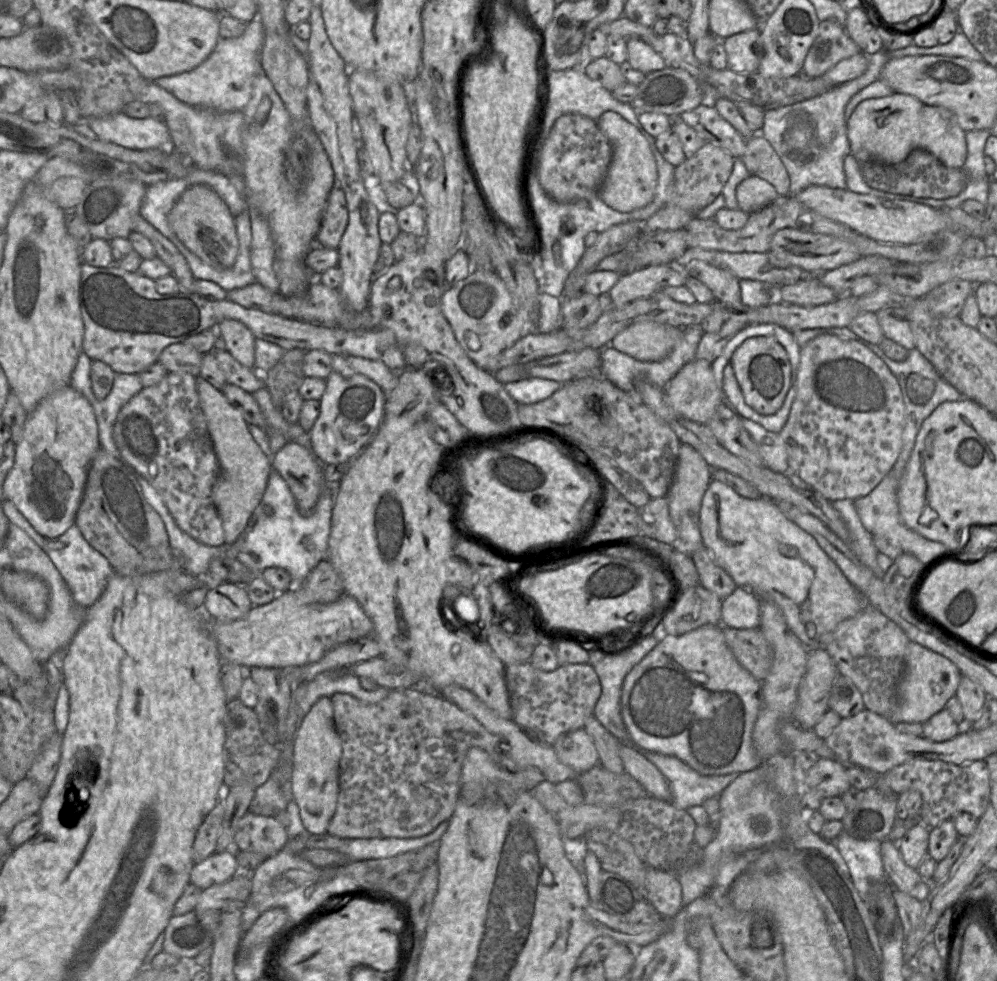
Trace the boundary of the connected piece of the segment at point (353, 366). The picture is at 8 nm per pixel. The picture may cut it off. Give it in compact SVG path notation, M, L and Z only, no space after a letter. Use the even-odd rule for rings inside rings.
M346 355L348 368L354 373L361 374L376 383L385 395L389 394L397 385L398 375L382 362L369 360L357 356Z

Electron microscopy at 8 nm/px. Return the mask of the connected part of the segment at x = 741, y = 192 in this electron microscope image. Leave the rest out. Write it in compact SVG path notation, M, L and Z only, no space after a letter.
M750 175L736 188L736 199L740 210L751 214L767 206L778 197L776 189L767 181Z

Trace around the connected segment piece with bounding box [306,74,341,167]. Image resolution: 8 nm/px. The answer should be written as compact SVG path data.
M310 74L306 96L308 117L312 128L324 147L331 167L332 164L339 166L341 158L336 126L331 116L325 110L322 93L317 83L312 81Z

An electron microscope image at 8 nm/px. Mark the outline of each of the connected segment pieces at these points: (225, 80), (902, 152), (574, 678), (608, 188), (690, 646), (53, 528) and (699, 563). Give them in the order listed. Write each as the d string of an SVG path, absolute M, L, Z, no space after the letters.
M255 17L246 24L242 36L219 38L210 55L195 69L164 76L154 82L181 102L193 107L209 108L218 112L242 111L251 98L253 80L260 69L264 36L264 27Z
M894 92L862 101L846 122L850 152L859 163L870 161L895 165L916 149L933 154L946 167L962 169L967 157L965 131L944 109Z
M529 661L505 665L505 681L512 719L551 746L561 735L584 728L601 696L600 680L588 663L567 664L550 672L535 668Z
M614 111L603 113L597 124L612 146L612 161L597 191L598 196L619 212L631 212L648 205L655 194L658 172L647 139L636 126Z
M721 624L704 625L682 635L667 635L626 675L621 691L621 714L632 745L642 752L675 756L704 776L743 773L762 765L753 745L752 731L761 708L761 682L743 668L725 642Z
M70 384L54 390L27 415L14 464L3 482L4 499L10 499L40 535L58 538L75 524L89 468L100 448L90 402Z
M702 547L691 556L699 574L699 584L720 599L729 596L736 584L731 576L716 564L707 548Z

